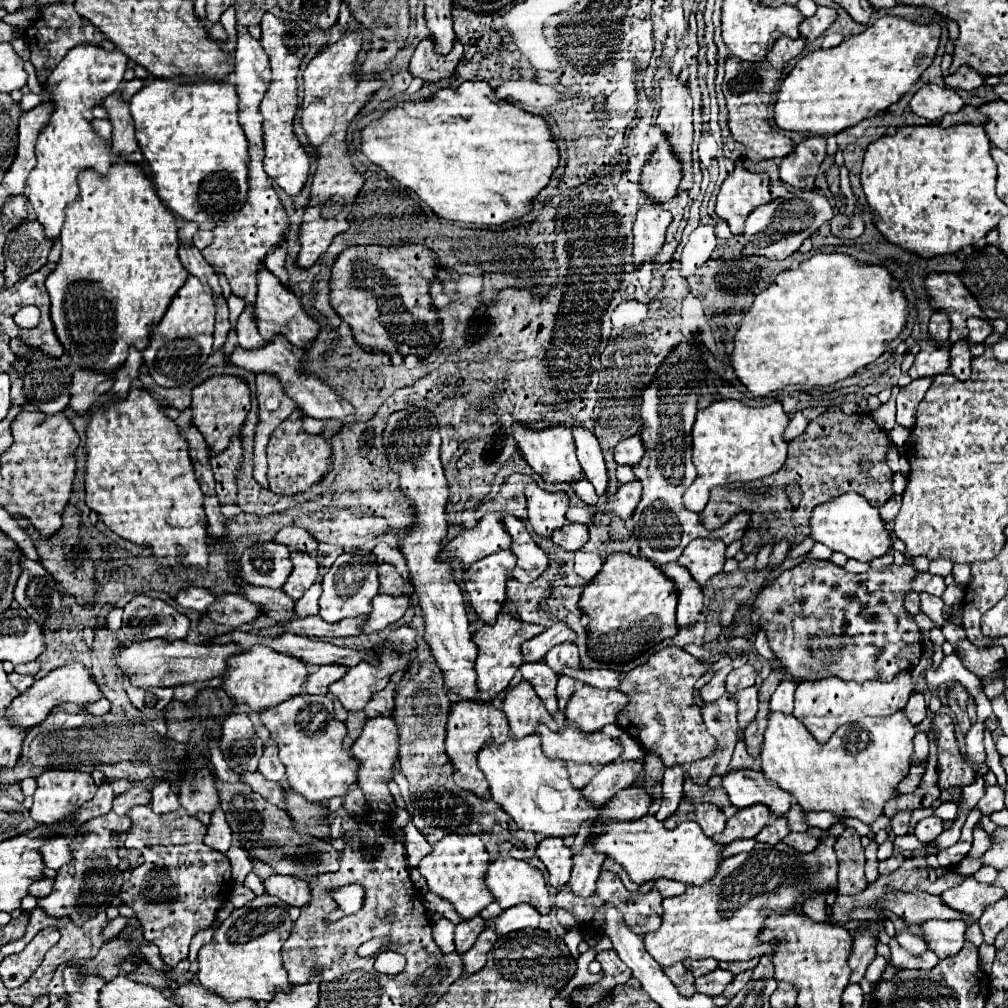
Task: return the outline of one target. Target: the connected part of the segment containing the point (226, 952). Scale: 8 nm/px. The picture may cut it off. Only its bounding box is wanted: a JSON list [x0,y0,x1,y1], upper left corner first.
[196,903,292,1001]

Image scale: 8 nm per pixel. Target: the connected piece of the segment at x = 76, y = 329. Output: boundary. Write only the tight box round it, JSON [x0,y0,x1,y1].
[46,157,188,373]

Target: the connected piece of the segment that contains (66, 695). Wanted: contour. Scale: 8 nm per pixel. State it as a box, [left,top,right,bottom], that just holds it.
[8,663,102,729]

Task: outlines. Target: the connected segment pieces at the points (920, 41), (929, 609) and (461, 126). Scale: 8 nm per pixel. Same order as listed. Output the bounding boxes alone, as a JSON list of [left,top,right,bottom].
[[774,13,940,137],[920,593,944,627],[360,81,558,225]]

